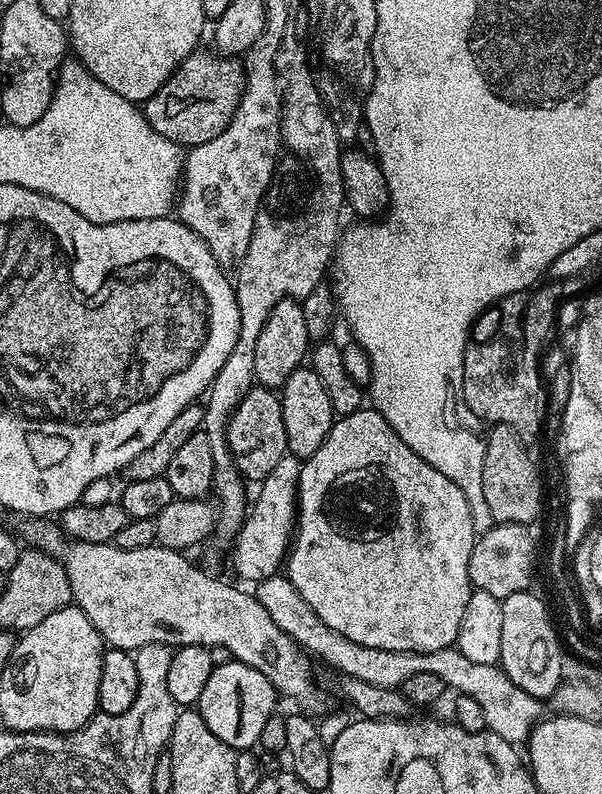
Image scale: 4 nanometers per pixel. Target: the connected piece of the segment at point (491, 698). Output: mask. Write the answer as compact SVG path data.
M287 575L268 576L255 585L256 601L270 614L270 618L278 625L278 630L286 630L290 638L299 644L309 657L322 660L333 668L333 673L353 675L359 681L373 686L401 689L407 679L416 674L429 673L442 678L442 682L453 693L469 696L482 706L482 718L487 731L498 734L498 738L506 738L506 742L520 746L528 739L532 729L541 719L541 701L535 700L524 690L518 690L510 678L506 678L504 669L495 664L470 662L466 654L459 652L454 646L434 650L433 652L403 652L402 650L378 650L374 646L362 646L346 638L346 634L338 634L338 630L330 630L314 610L310 610L306 598L294 590Z

